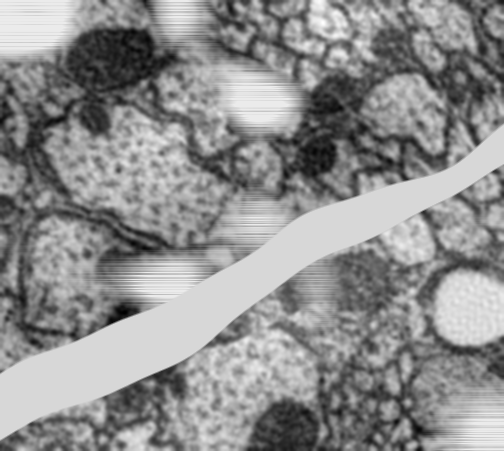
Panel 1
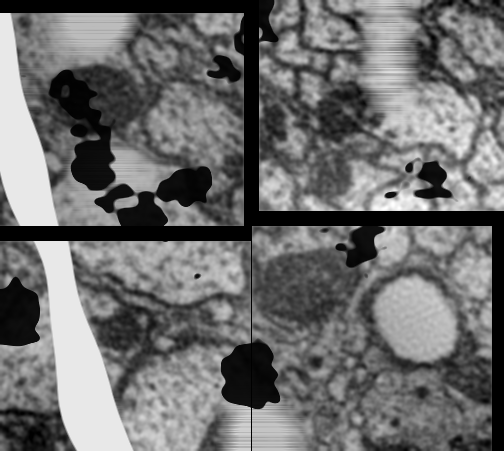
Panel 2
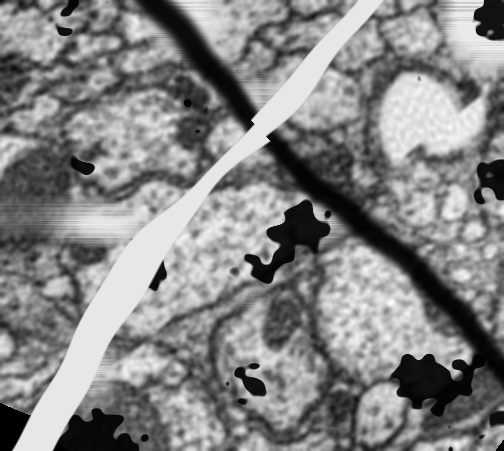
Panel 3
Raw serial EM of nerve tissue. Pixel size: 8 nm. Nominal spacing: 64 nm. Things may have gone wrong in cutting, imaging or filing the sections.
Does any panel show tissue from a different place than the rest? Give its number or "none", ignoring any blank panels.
none

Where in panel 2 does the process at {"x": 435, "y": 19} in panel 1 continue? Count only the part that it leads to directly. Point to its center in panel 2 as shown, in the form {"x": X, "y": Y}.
{"x": 486, "y": 43}

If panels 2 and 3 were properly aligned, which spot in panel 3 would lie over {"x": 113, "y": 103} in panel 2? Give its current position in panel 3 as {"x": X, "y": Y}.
{"x": 47, "y": 186}

